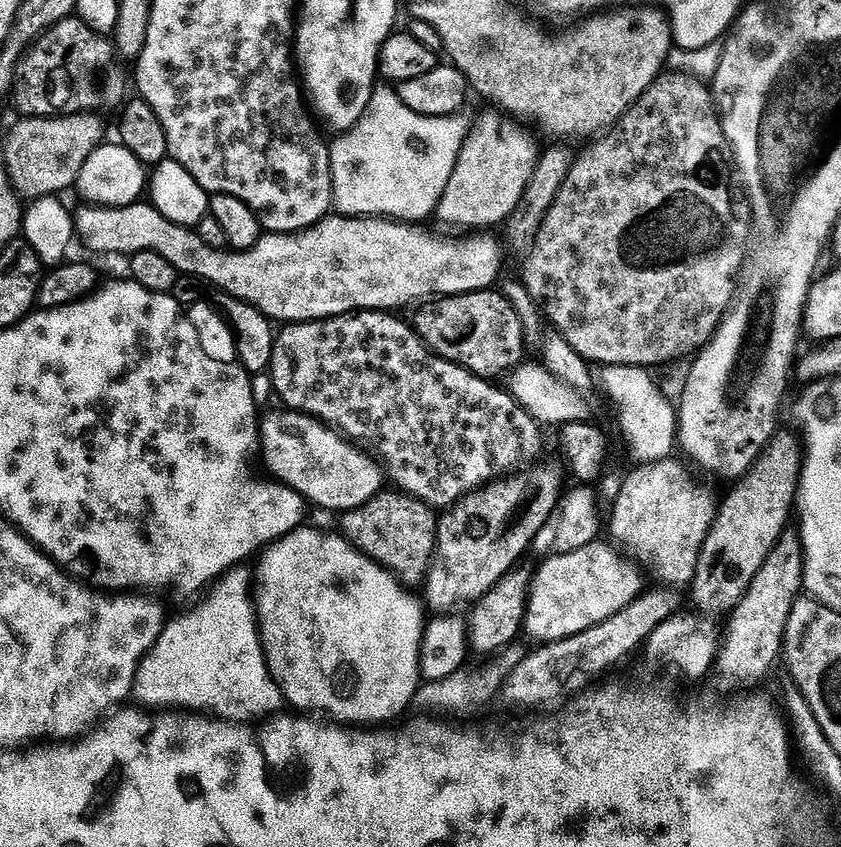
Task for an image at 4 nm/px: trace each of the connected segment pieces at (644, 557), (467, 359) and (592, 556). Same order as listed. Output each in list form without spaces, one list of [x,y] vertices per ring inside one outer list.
[[[676,458],[647,464],[637,470],[633,476],[623,477],[619,497],[613,505],[615,543],[629,557],[632,555],[631,559],[641,569],[649,568],[664,583],[661,585],[680,590],[683,584],[684,587],[691,585],[696,576],[700,551],[716,520],[717,509],[711,508],[711,494],[692,481],[691,474]]]
[[[500,290],[445,296],[430,302],[430,310],[421,307],[419,312],[426,318],[436,316],[436,332],[430,336],[428,347],[444,360],[459,364],[483,380],[495,381],[495,376],[504,376],[511,368],[519,369],[525,363],[526,331],[514,306]]]
[[[600,543],[583,545],[581,549],[572,553],[551,555],[541,563],[544,565],[537,572],[535,570],[522,631],[525,637],[528,635],[533,640],[533,645],[557,644],[559,640],[569,640],[572,636],[582,634],[590,630],[590,626],[598,626],[598,622],[606,622],[606,618],[618,614],[618,610],[630,606],[630,602],[634,602],[637,596],[641,595],[641,571],[631,563],[626,564],[625,557],[611,543],[610,545]]]

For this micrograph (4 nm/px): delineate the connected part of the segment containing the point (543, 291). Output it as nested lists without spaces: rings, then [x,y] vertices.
[[[670,72],[656,79],[616,128],[599,139],[594,148],[571,161],[569,176],[545,218],[536,243],[530,250],[532,258],[528,270],[522,276],[522,283],[542,309],[547,323],[552,323],[560,331],[557,333],[562,339],[583,360],[593,365],[624,365],[655,370],[659,364],[672,364],[683,356],[695,357],[701,348],[712,341],[712,335],[721,331],[738,295],[738,273],[743,269],[746,259],[746,213],[750,205],[741,193],[740,196],[736,193],[738,180],[734,175],[734,157],[724,137],[721,113],[716,113],[712,105],[713,93],[710,88],[708,93],[702,81]]]

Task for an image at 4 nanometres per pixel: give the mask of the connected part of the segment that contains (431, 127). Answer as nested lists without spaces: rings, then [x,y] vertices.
[[[380,86],[372,93],[372,102],[368,108],[368,115],[360,121],[359,125],[347,134],[337,135],[330,144],[332,154],[332,199],[337,213],[345,216],[355,216],[357,218],[391,218],[397,222],[424,222],[427,216],[431,217],[436,210],[438,194],[446,190],[446,186],[452,177],[452,171],[456,168],[456,158],[464,142],[468,138],[469,125],[464,125],[463,115],[455,116],[423,116],[410,106],[406,106],[400,101],[400,93],[395,87]]]

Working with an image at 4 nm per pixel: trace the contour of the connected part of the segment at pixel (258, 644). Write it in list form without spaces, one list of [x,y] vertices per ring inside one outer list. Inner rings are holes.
[[[233,570],[219,581],[216,593],[201,606],[197,612],[189,614],[185,620],[167,621],[163,634],[158,638],[158,642],[144,656],[144,661],[140,663],[140,670],[136,675],[136,687],[134,689],[135,699],[140,699],[145,704],[143,707],[148,708],[189,708],[192,712],[213,712],[216,717],[224,722],[248,722],[244,720],[252,720],[255,716],[264,716],[267,712],[276,712],[282,705],[282,697],[280,687],[272,680],[272,675],[268,669],[268,663],[264,657],[264,644],[260,641],[260,626],[258,623],[258,612],[254,607],[254,592],[248,589],[248,576],[244,570]]]

